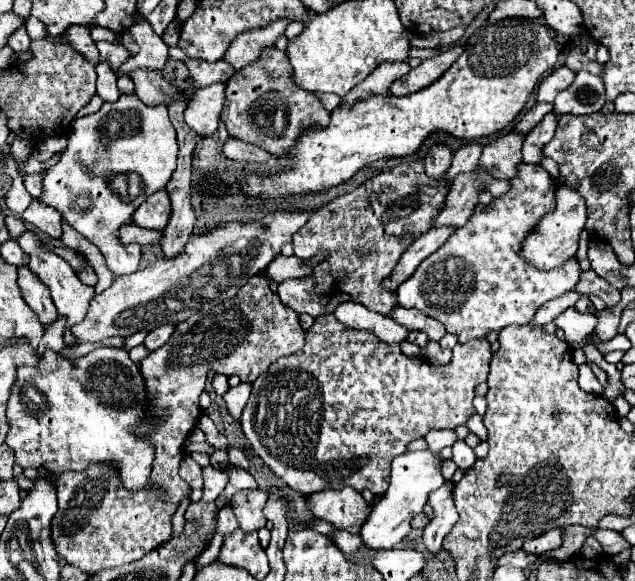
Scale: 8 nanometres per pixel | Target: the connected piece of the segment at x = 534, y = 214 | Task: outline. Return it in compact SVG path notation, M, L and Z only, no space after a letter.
M522 164L518 176L510 184L512 188L508 194L496 198L480 214L474 214L464 228L458 228L458 232L452 234L440 250L436 250L432 256L428 256L428 260L424 260L424 264L420 264L420 268L416 268L412 280L406 280L396 290L398 304L402 308L416 308L426 316L440 320L450 334L458 336L458 342L486 338L490 332L500 332L510 324L530 322L542 304L572 290L582 272L576 258L566 260L560 268L552 270L540 270L520 258L522 240L526 240L530 230L540 222L540 216L552 212L554 208L556 182L542 166Z

